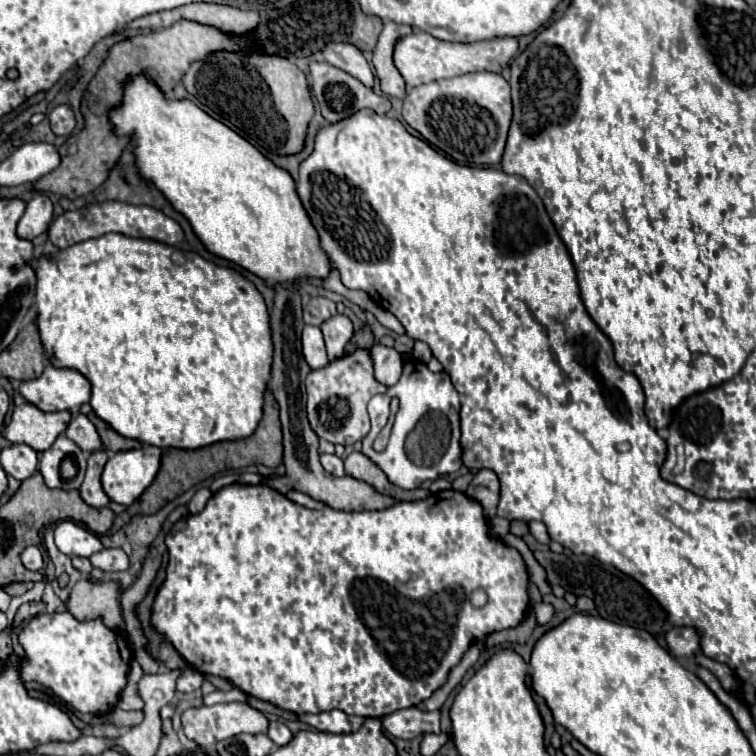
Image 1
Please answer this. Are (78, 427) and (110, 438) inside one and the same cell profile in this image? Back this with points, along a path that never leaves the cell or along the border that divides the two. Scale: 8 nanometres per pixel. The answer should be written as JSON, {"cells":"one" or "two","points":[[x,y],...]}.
{"cells":"two","points":[[87,416],[87,418],[95,425],[95,428],[97,429],[97,432],[99,433],[99,436],[101,437],[103,444],[105,445],[106,451]]}

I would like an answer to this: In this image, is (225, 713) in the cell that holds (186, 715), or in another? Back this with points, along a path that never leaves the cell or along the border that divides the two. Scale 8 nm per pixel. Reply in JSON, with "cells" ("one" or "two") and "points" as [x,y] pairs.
{"cells":"one","points":[[220,710]]}

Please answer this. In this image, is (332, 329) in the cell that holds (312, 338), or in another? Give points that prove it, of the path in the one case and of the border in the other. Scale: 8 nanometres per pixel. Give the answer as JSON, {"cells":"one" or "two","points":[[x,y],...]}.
{"cells":"two","points":[[320,327],[321,332],[324,336],[324,343],[326,346],[328,363]]}

